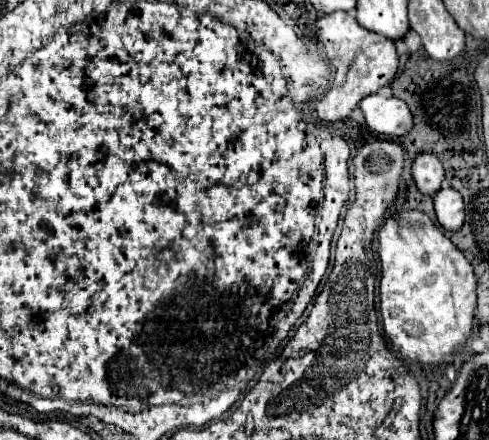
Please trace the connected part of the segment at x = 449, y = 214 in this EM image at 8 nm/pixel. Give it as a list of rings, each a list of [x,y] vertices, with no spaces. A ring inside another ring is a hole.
[[[442,187],[434,195],[434,209],[436,209],[438,223],[446,231],[458,231],[462,227],[462,223],[464,223],[464,203],[462,203],[462,195],[456,189]]]

